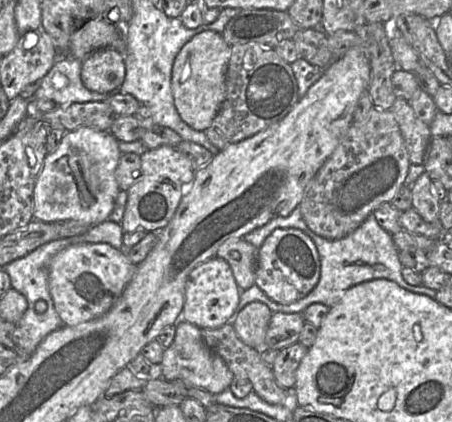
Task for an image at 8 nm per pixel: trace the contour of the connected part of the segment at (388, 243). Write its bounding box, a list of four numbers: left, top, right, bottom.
[228,205,436,324]

